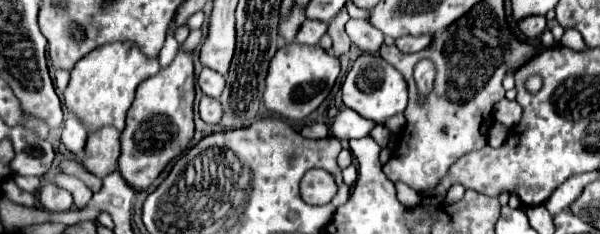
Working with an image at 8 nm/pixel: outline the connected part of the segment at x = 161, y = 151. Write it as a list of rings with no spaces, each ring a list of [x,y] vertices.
[[[178,48],[176,58],[166,66],[160,68],[156,76],[146,78],[138,90],[136,100],[132,102],[130,116],[126,118],[126,128],[122,130],[120,142],[122,142],[122,154],[118,158],[118,172],[126,182],[132,184],[134,190],[146,190],[166,168],[166,164],[176,158],[192,140],[194,136],[194,118],[192,118],[192,104],[194,104],[194,62],[192,52],[186,52]]]

